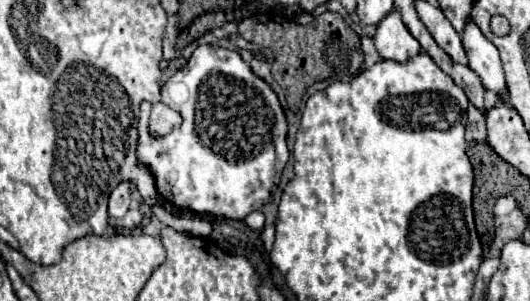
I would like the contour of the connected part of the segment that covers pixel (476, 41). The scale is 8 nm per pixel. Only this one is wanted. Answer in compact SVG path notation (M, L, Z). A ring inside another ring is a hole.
M472 17L466 19L464 31L462 31L462 43L468 55L468 67L478 73L482 79L482 85L496 93L496 95L506 95L506 81L504 81L504 69L502 61L498 57L498 49L494 43L490 43L480 27L474 23Z

